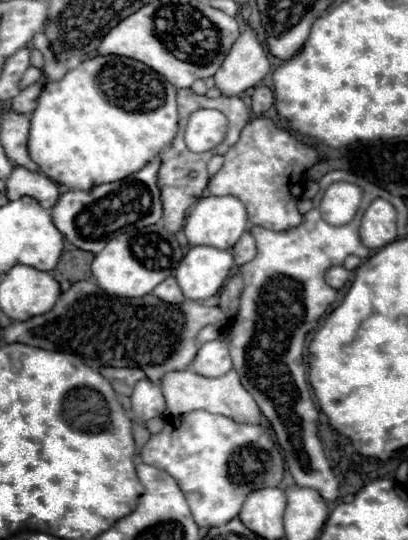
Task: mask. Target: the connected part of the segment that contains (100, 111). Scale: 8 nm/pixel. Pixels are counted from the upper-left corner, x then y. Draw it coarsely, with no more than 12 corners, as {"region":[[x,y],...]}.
{"region":[[125,56],[45,84],[27,148],[69,190],[175,138],[177,90]]}

